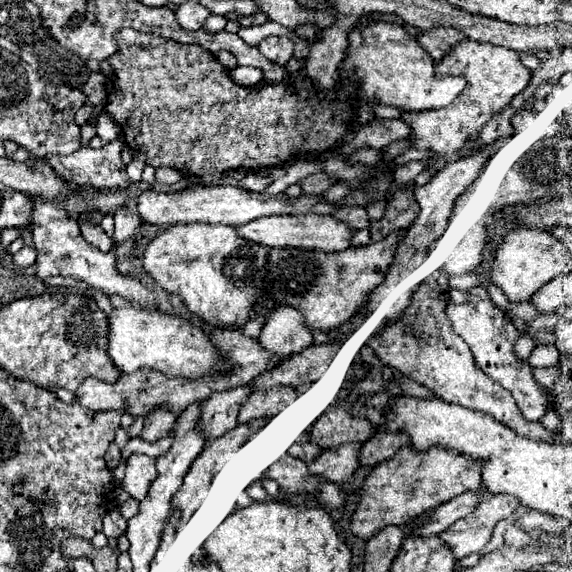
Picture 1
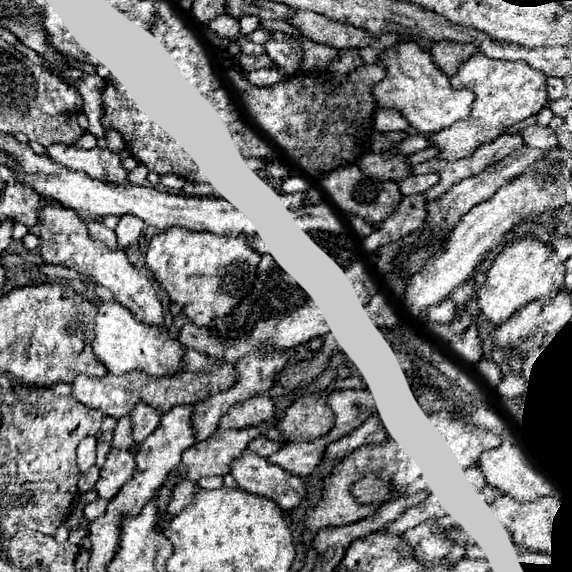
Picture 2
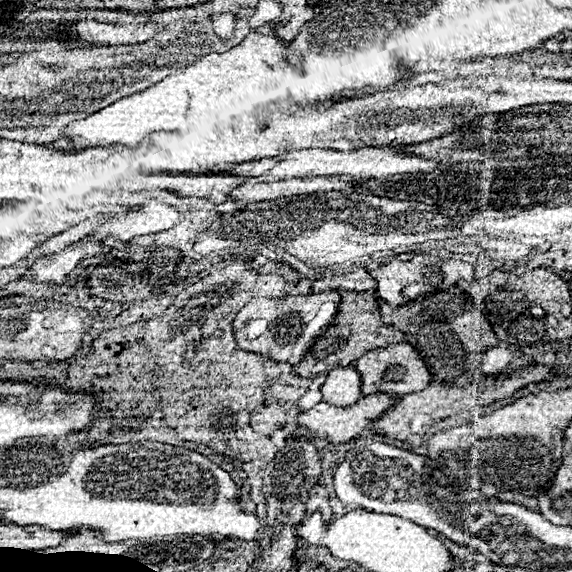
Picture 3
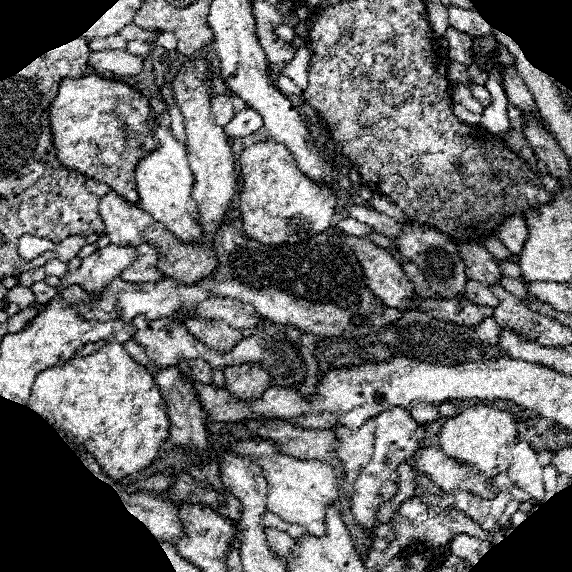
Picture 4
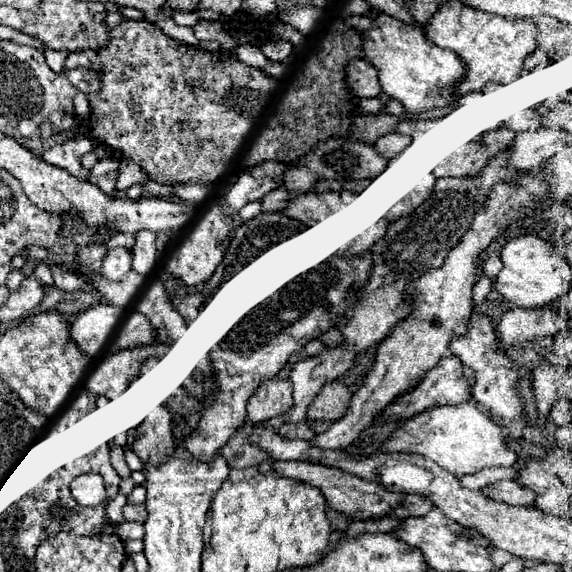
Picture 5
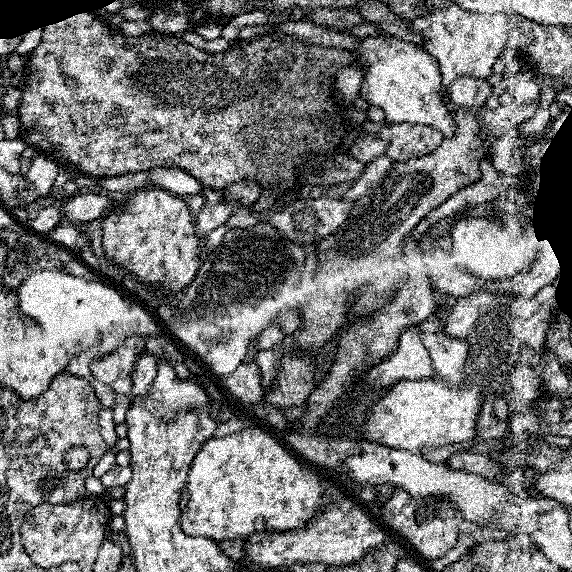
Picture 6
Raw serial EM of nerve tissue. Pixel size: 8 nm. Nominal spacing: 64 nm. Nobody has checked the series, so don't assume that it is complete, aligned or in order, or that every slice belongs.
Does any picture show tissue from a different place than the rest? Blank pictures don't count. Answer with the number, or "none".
3

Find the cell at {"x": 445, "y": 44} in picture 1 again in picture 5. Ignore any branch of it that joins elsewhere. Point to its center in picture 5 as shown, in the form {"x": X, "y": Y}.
{"x": 421, "y": 5}

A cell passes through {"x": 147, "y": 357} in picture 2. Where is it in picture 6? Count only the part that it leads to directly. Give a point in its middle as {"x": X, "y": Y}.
{"x": 67, "y": 307}

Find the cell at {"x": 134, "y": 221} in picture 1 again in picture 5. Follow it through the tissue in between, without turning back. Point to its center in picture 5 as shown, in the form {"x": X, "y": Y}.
{"x": 143, "y": 254}

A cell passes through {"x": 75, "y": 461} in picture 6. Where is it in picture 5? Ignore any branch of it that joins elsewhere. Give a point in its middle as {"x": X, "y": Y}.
{"x": 93, "y": 483}

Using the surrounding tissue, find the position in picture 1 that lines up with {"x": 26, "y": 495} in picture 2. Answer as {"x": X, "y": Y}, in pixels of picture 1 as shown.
{"x": 61, "y": 498}

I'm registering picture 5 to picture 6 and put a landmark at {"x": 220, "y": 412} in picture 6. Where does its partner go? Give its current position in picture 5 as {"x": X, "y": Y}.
{"x": 234, "y": 453}

